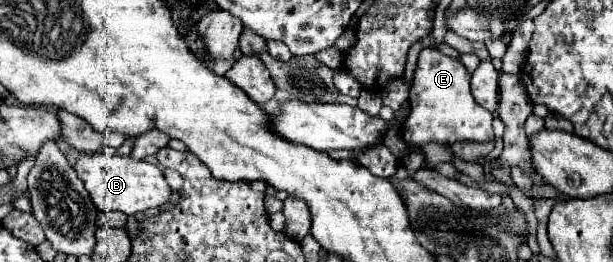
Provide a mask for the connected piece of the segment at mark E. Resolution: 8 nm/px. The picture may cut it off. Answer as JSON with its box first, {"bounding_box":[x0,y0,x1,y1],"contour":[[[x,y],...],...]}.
{"bounding_box":[403,47,495,153],"contour":[[[425,47],[419,53],[417,71],[409,95],[411,113],[403,125],[403,139],[409,147],[419,149],[423,153],[423,147],[429,143],[451,147],[453,143],[461,141],[487,143],[495,139],[491,125],[493,115],[475,103],[469,79],[471,75],[459,59],[451,59],[435,47]]]}

